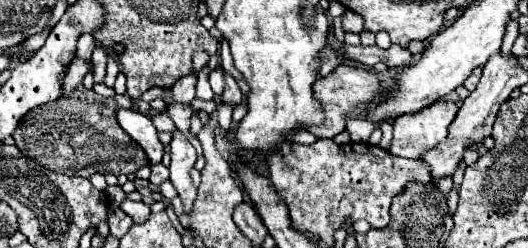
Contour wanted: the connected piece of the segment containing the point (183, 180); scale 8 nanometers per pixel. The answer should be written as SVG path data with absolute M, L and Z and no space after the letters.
M179 131L173 133L169 151L171 151L171 165L169 165L171 181L173 181L179 197L183 199L185 213L189 213L193 207L193 201L197 197L197 189L193 187L191 177L189 177L189 171L197 161L197 153L195 153L193 145Z

